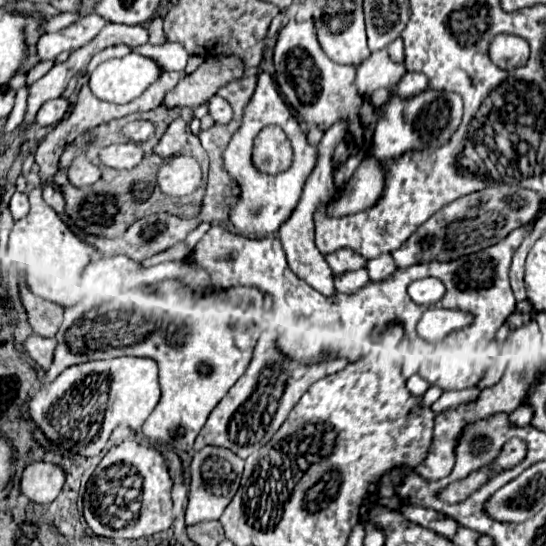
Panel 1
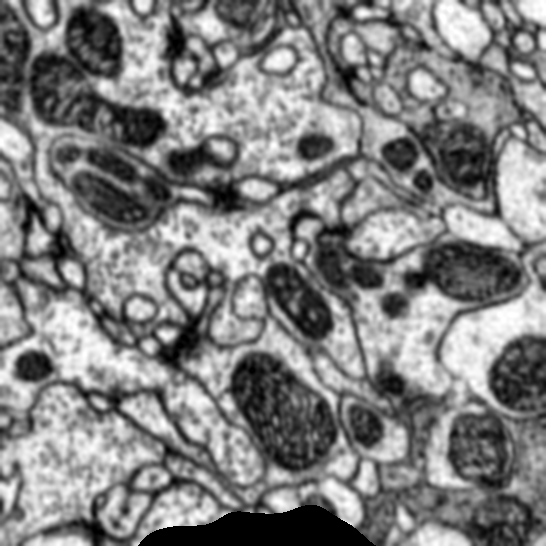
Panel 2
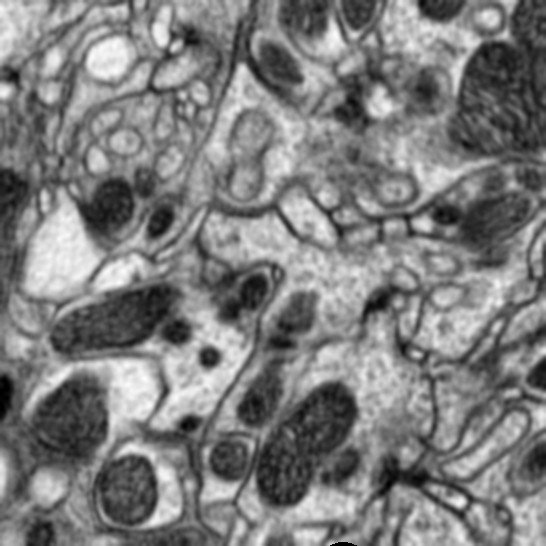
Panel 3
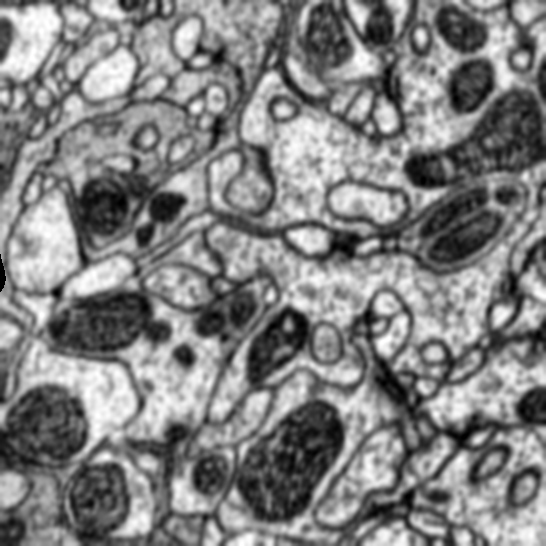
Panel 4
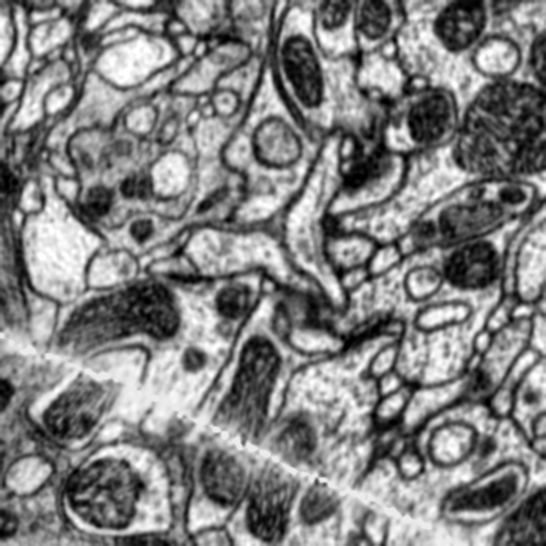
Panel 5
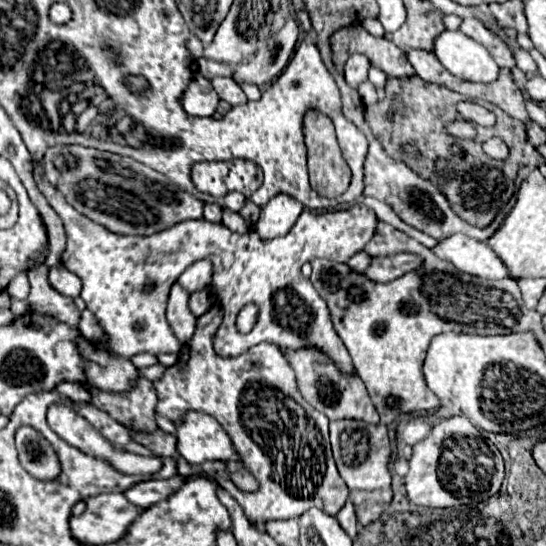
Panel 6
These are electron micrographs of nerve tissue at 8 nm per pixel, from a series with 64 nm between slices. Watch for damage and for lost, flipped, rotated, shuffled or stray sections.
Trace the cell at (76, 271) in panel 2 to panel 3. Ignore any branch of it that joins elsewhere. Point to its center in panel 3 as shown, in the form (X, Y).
(529, 292)

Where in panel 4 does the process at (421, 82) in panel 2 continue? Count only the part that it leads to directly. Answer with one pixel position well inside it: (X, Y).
(148, 139)

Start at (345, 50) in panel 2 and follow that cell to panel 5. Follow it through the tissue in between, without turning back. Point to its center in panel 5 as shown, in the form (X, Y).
(227, 103)

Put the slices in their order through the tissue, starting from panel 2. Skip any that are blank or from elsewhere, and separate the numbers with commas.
2, 4, 6, 3, 1, 5

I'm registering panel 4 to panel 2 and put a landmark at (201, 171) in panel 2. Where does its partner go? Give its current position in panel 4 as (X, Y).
(368, 215)

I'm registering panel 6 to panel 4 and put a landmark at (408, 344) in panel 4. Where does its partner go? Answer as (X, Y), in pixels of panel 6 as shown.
(166, 319)

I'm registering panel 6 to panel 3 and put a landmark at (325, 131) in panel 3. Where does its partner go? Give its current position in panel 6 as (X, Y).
(250, 127)

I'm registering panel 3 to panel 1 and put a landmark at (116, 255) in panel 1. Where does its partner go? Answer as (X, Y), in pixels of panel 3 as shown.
(131, 250)

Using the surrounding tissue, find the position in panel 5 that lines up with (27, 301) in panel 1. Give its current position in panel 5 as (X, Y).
(19, 299)

